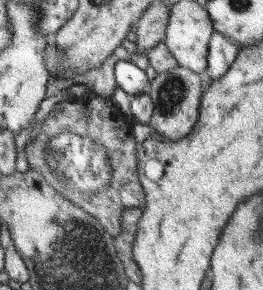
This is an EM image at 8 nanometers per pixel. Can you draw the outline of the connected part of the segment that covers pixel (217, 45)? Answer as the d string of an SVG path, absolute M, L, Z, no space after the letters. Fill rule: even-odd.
M213 30L208 43L207 65L205 65L205 71L201 71L200 74L203 84L207 84L213 78L219 78L223 75L223 72L235 59L237 52L237 46L235 46L235 42L231 42L231 38L227 38L221 32Z

